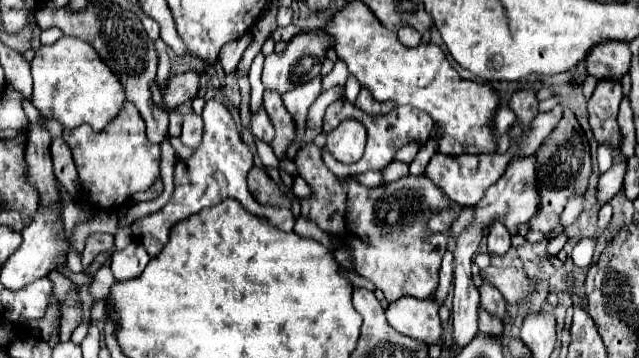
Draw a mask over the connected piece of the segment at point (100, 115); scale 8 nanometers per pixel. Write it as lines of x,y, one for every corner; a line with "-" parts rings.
63,36
51,46
41,46
31,62
33,74
33,104
45,118
59,120
65,128
89,124
101,132
125,104
125,90
111,68
99,58
91,44

